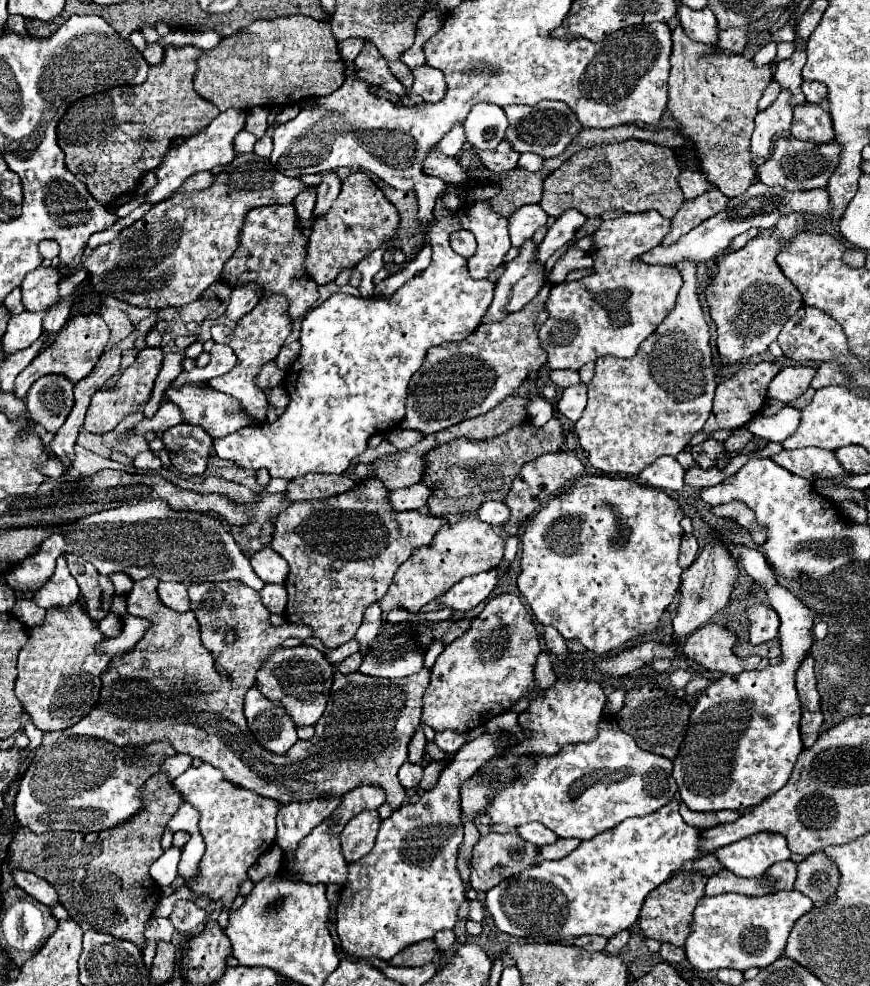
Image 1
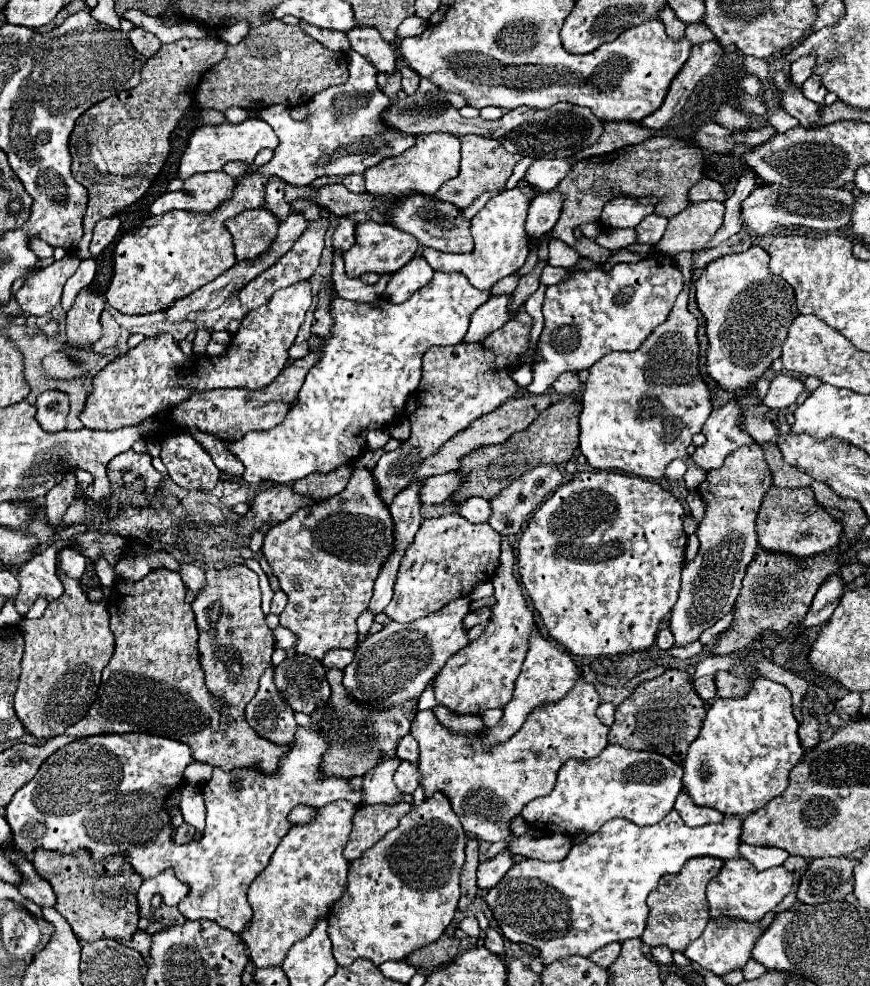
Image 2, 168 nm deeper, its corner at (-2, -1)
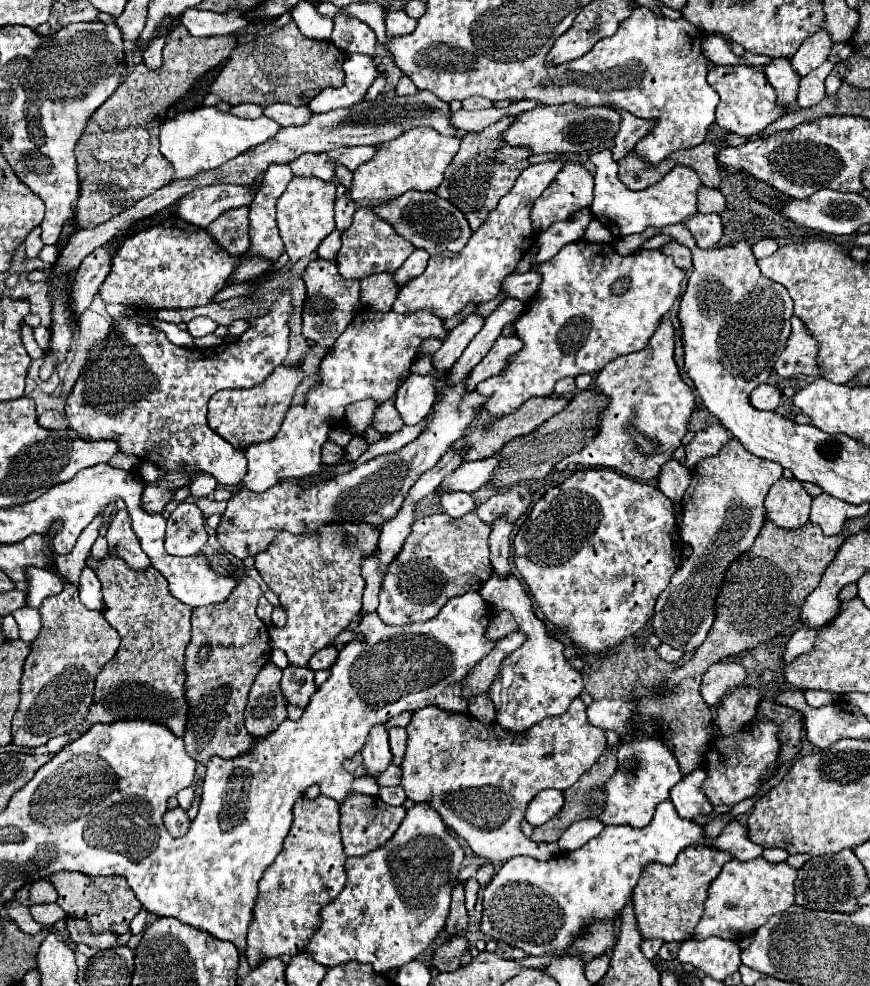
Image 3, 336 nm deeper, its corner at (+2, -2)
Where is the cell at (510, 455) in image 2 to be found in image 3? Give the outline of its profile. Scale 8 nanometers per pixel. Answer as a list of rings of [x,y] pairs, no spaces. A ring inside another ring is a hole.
[[[591,390],[579,392],[563,412],[555,414],[551,420],[541,424],[535,432],[511,440],[499,452],[501,464],[495,470],[491,484],[509,486],[509,484],[517,484],[519,480],[541,480],[541,478],[545,478],[551,472],[553,464],[557,464],[559,460],[563,460],[569,454],[579,452],[585,444],[589,444],[589,440],[597,434],[599,416],[601,416],[601,412],[607,404],[609,404],[609,398],[603,396],[601,392],[591,392]]]

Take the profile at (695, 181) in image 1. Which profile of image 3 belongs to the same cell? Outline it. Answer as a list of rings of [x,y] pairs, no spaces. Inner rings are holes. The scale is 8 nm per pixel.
[[[701,186],[697,194],[697,208],[703,214],[721,214],[725,210],[725,198],[719,190]]]

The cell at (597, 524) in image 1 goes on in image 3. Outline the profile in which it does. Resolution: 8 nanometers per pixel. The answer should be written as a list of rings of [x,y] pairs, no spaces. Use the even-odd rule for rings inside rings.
[[[601,468],[575,472],[563,484],[549,488],[519,528],[513,548],[515,566],[545,618],[563,628],[581,650],[599,652],[619,644],[649,622],[657,596],[681,564],[683,540],[669,498],[645,482]]]

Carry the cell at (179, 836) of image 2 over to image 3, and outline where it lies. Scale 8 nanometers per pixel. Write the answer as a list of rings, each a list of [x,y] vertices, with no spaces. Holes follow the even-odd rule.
[[[179,806],[173,808],[173,810],[167,810],[165,816],[163,816],[163,822],[165,822],[165,828],[169,830],[169,834],[175,836],[175,838],[185,836],[187,830],[189,830],[189,824],[191,824],[187,812]]]

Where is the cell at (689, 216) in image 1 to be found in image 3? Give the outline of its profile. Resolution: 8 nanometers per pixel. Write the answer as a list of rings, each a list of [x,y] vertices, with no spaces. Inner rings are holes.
[[[717,214],[691,216],[685,222],[685,226],[691,230],[697,246],[701,246],[701,248],[715,248],[723,236],[723,232],[721,232],[723,222],[721,222],[721,216],[717,216]]]

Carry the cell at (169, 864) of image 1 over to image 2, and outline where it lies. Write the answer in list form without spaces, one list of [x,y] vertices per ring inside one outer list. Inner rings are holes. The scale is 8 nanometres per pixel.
[[[165,869],[161,871],[161,875],[155,875],[153,879],[143,881],[137,899],[139,899],[139,915],[141,917],[149,917],[151,915],[151,899],[153,895],[161,895],[163,901],[167,905],[177,905],[179,899],[187,893],[187,887],[175,879],[175,871],[173,869]]]

